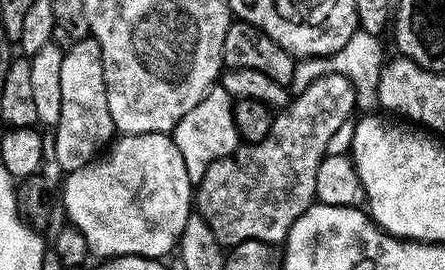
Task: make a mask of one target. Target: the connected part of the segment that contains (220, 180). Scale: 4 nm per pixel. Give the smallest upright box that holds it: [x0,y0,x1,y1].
[195,74,358,248]

